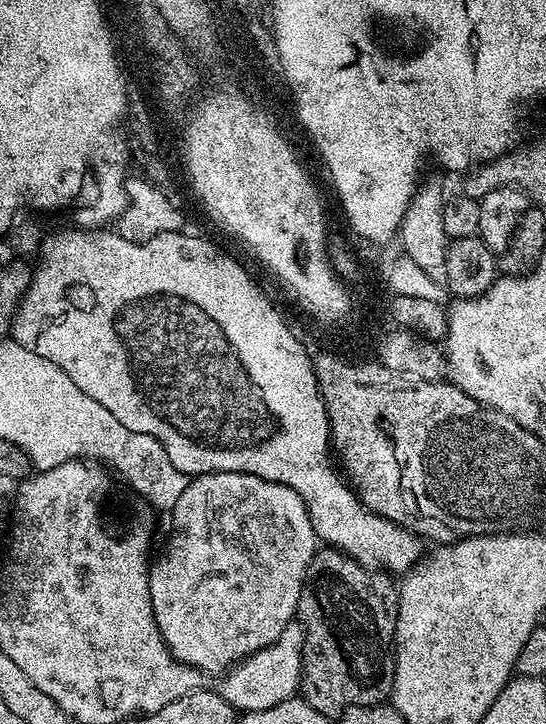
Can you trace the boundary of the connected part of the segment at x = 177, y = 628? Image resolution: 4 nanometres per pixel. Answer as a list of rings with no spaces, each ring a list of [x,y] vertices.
[[[207,472],[189,479],[186,490],[182,490],[178,502],[172,507],[170,519],[172,519],[172,537],[168,540],[168,549],[157,560],[155,557],[154,563],[148,570],[150,602],[154,606],[154,618],[158,622],[158,630],[176,660],[189,664],[191,668],[196,668],[205,674],[227,673],[233,664],[239,664],[250,654],[273,644],[282,634],[282,630],[286,630],[286,626],[293,623],[297,615],[296,607],[302,594],[306,570],[318,551],[318,537],[310,522],[310,514],[300,495],[290,486],[270,482],[266,478],[258,478],[254,474],[245,472]]]

